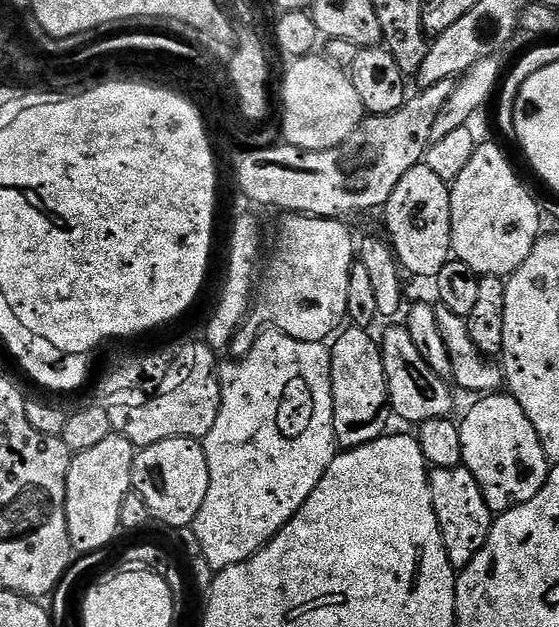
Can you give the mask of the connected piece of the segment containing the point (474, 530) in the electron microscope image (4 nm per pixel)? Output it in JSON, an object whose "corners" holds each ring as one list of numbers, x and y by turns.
{"corners":[[463,467,433,468,428,482,432,492,434,511,438,515,440,530,444,536,446,555,455,569,458,571,465,569,470,563,470,559,474,559,474,555,478,555,478,551,482,551,492,530,494,514,488,508,486,499,469,469]]}

